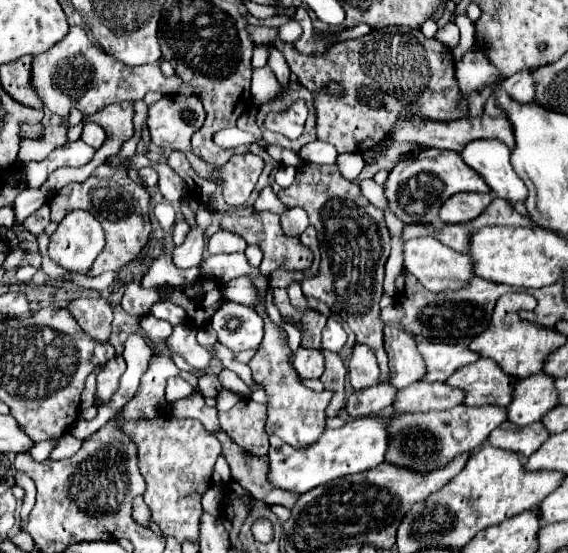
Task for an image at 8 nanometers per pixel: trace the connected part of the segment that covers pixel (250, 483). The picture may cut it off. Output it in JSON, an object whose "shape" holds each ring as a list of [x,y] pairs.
{"shape":[[[217,433],[217,439],[223,445],[223,455],[227,457],[227,463],[231,467],[231,475],[239,481],[241,487],[245,487],[253,497],[265,501],[267,505],[283,505],[287,509],[297,503],[299,495],[293,495],[293,491],[277,491],[269,483],[267,471],[269,471],[269,459],[267,457],[243,457],[243,449],[237,447],[237,443],[231,441],[229,435]]]}

